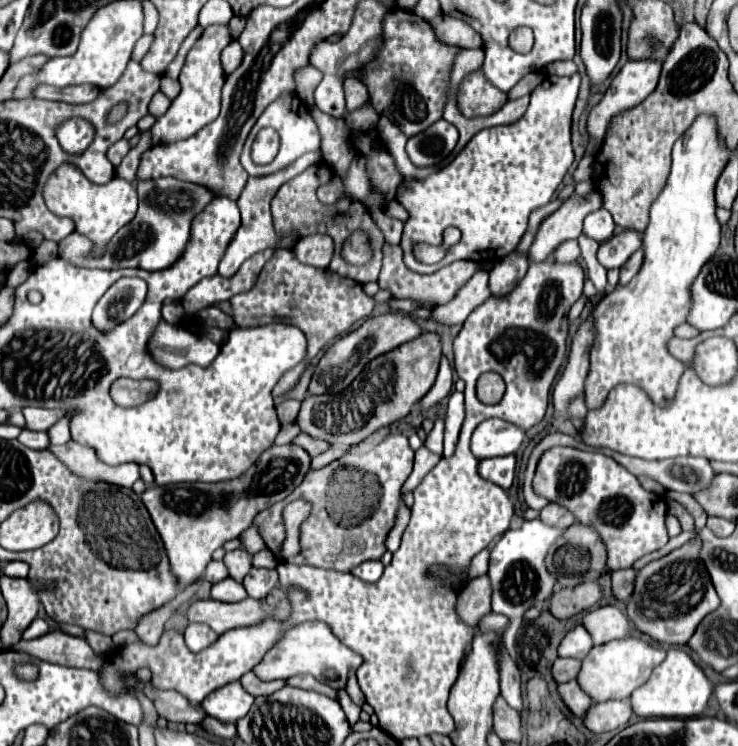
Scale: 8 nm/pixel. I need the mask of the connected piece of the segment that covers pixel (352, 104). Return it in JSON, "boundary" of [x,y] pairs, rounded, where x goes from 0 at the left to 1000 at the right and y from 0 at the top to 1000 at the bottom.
{"boundary":[[[469,105],[466,107],[466,126],[469,126],[472,150],[477,150],[480,145],[488,145],[499,134],[496,115],[491,110],[485,110],[482,105]]]}

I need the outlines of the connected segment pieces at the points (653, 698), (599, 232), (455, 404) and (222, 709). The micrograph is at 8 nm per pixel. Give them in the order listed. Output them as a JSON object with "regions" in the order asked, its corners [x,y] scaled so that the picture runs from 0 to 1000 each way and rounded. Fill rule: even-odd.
{"regions":[[[[905,869],[902,882],[892,890],[873,920],[867,920],[854,933],[856,954],[867,962],[940,962],[959,949],[965,933],[965,917],[954,901],[940,890],[940,885],[921,869]]],[[[813,279],[802,287],[797,287],[791,292],[791,314],[797,314],[799,319],[818,324],[827,322],[827,316],[832,314],[832,295],[827,290],[827,284],[821,279]]],[[[612,525],[607,550],[604,550],[604,576],[602,576],[602,614],[610,614],[618,603],[623,571],[629,563],[629,528],[626,525]]],[[[312,914],[309,920],[301,920],[290,925],[285,933],[279,933],[274,949],[282,960],[298,968],[320,968],[336,957],[341,944],[344,944],[344,933],[339,933],[328,922],[328,917]]]]}

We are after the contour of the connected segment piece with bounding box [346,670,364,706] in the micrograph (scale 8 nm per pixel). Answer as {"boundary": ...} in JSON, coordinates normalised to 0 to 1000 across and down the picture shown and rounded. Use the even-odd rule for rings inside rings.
{"boundary":[[[482,898],[472,906],[472,917],[469,917],[469,925],[472,925],[472,930],[474,930],[474,936],[485,944],[485,946],[491,946],[493,944],[493,930],[491,930],[491,925],[488,925],[488,920],[485,920],[485,914],[482,914]]]}

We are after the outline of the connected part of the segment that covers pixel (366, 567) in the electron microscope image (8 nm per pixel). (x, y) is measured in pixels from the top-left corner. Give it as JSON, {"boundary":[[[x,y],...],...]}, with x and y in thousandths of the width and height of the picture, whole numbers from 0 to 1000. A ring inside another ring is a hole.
{"boundary":[[[496,751],[493,756],[488,756],[477,764],[477,769],[493,780],[509,780],[518,772],[518,767],[520,767],[520,759],[515,751]]]}

